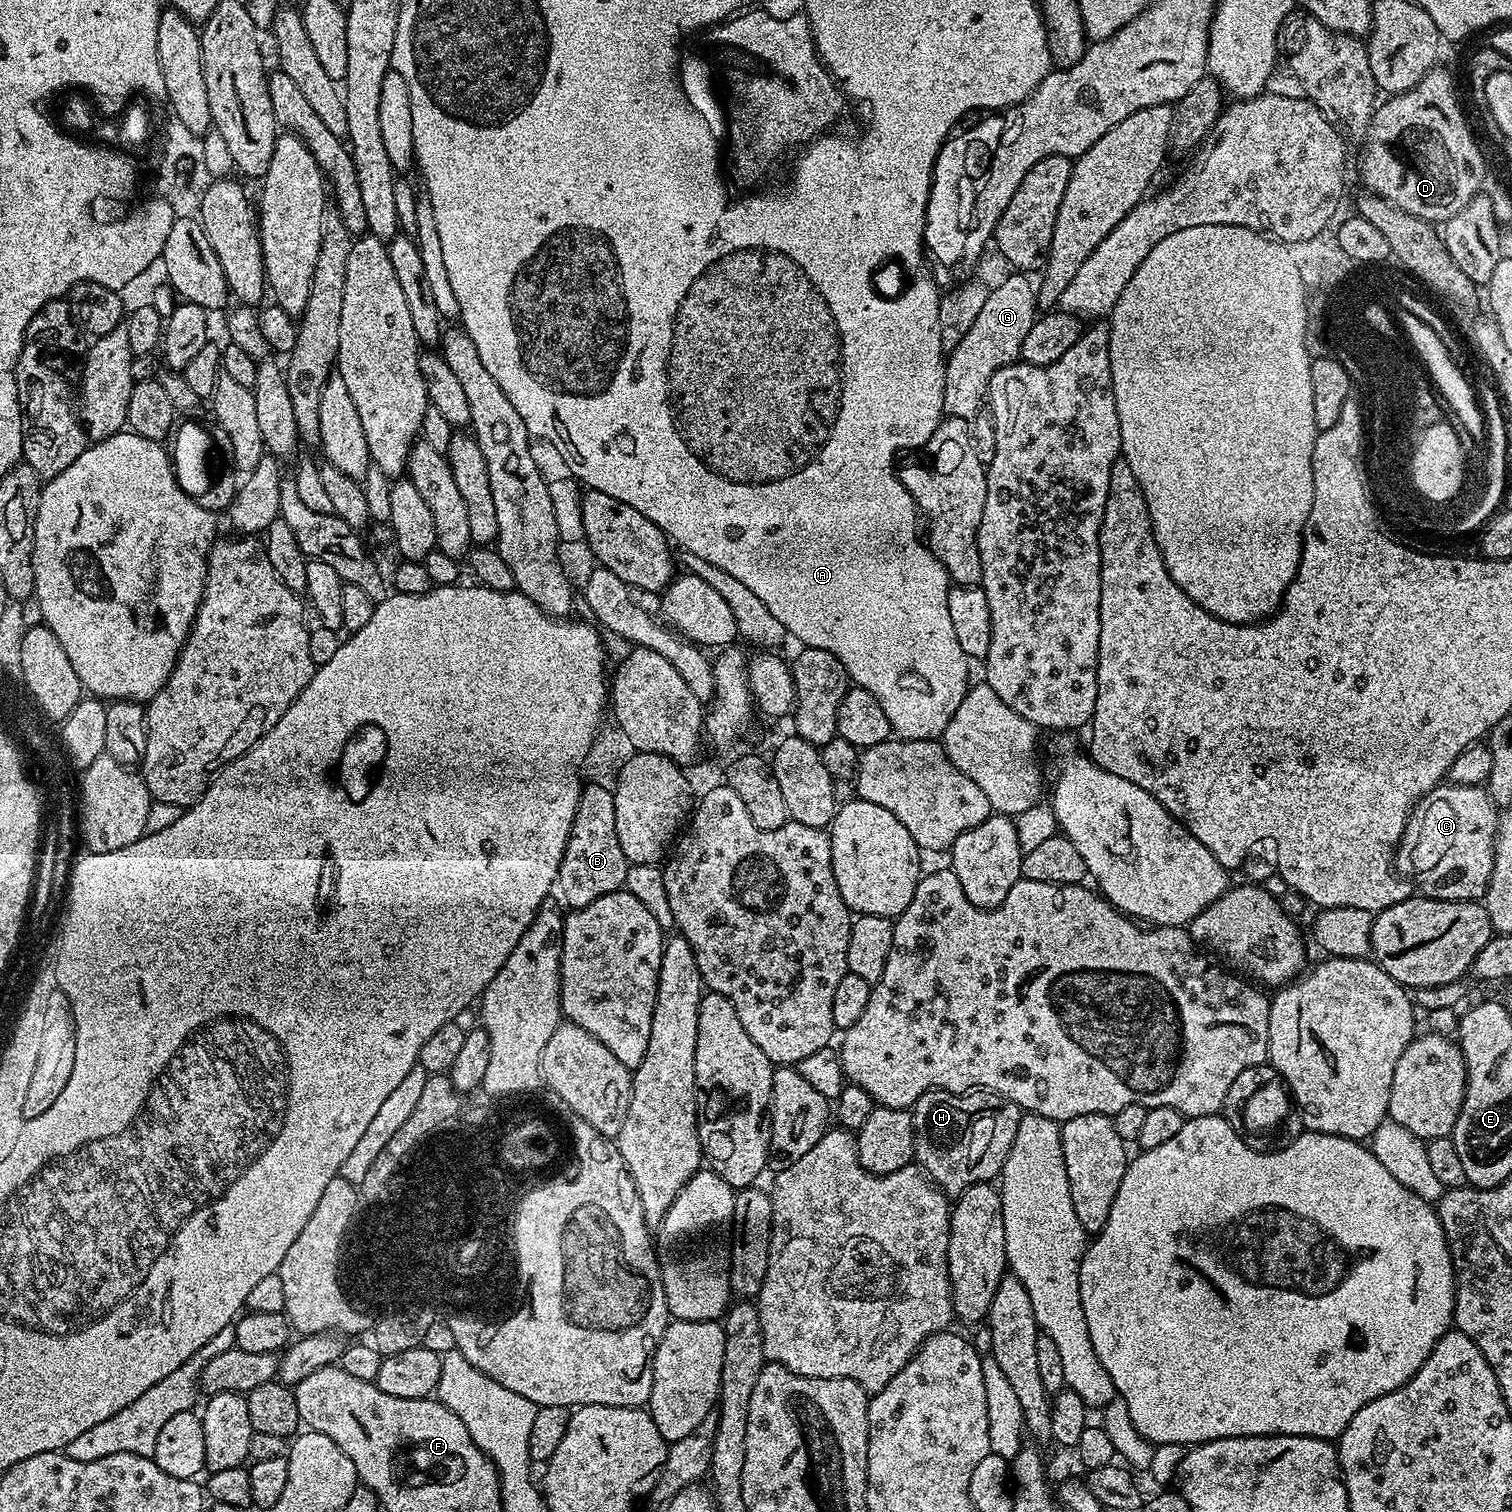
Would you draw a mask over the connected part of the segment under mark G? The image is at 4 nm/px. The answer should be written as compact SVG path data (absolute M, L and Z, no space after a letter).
M1012 274L1001 282L997 288L993 287L988 293L986 302L978 310L978 318L974 318L974 326L966 330L966 338L958 342L958 346L950 349L946 356L944 366L944 415L953 416L959 420L970 422L979 414L979 410L985 407L990 378L998 370L1002 370L1008 364L1017 363L1020 360L1022 342L1026 334L1030 334L1030 326L1038 318L1038 305L1036 303L1036 288L1027 275Z

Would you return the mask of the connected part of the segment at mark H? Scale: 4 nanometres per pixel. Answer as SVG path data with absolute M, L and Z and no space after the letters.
M973 1090L963 1094L959 1092L927 1092L922 1094L922 1098L918 1098L916 1103L912 1105L912 1125L914 1126L914 1160L921 1172L949 1198L958 1198L970 1186L975 1184L987 1184L995 1181L999 1177L1000 1172L1004 1169L1006 1158L1010 1154L1010 1146L1014 1142L1014 1134L1018 1134L1018 1122L1022 1115L1022 1109L1014 1102L1010 1102L1005 1096L1000 1096L996 1092L986 1092L983 1090Z

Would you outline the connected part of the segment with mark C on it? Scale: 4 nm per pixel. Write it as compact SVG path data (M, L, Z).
M1475 784L1444 787L1437 787L1434 794L1421 800L1408 815L1404 837L1396 845L1394 867L1403 879L1414 885L1419 895L1429 896L1435 900L1479 901L1490 882L1490 874L1494 866L1498 805L1488 797L1487 787Z

